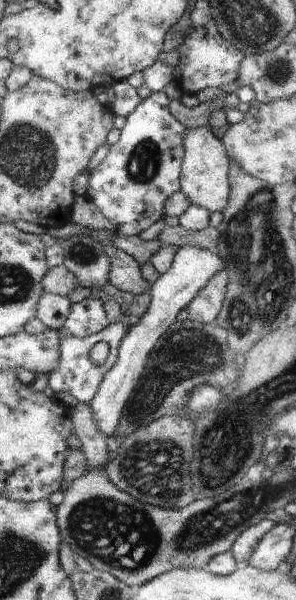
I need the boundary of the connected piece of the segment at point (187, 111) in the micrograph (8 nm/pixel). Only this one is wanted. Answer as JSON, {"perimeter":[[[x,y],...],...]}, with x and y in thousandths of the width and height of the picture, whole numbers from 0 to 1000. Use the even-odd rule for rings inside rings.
{"perimeter":[[[764,160],[706,163],[676,170],[652,180],[628,178],[608,167],[581,167],[571,172],[574,188],[622,208],[628,217],[706,212],[703,198],[726,183],[760,177]]]}

